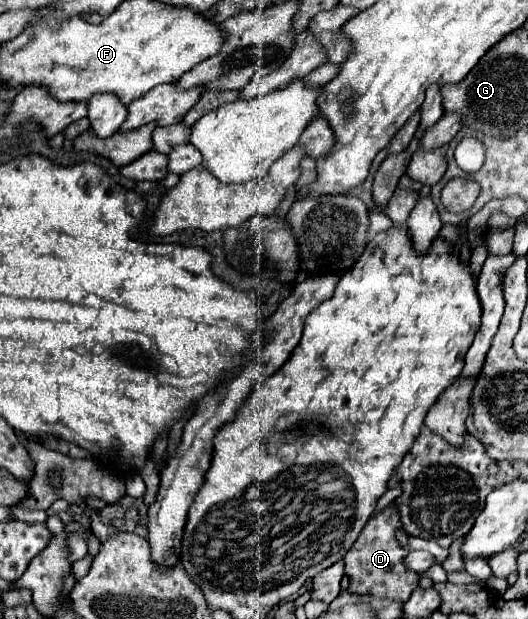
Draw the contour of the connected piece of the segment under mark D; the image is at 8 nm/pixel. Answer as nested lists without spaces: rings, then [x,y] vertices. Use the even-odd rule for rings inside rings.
[[[389,503],[383,511],[379,511],[375,517],[369,519],[365,529],[361,531],[359,539],[353,543],[351,551],[345,555],[345,573],[351,579],[349,589],[359,595],[375,595],[375,597],[389,597],[389,599],[399,599],[405,601],[409,595],[415,591],[419,585],[419,575],[397,575],[403,571],[411,571],[405,567],[403,559],[407,557],[407,549],[401,547],[397,541],[397,531],[401,527],[401,519],[397,515],[397,505]]]

